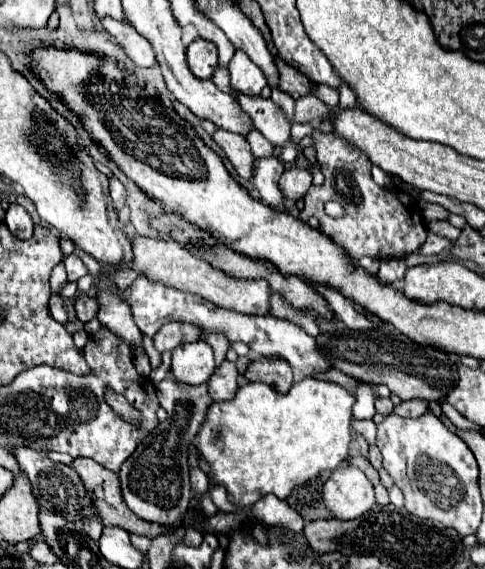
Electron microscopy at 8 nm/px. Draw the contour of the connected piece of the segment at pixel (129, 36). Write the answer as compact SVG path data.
M103 17L101 19L105 31L109 35L115 37L115 41L125 49L127 57L137 65L137 67L153 67L155 61L155 53L153 47L149 45L149 41L145 41L145 37L141 37L133 25L125 23L125 21L115 21L111 17Z

